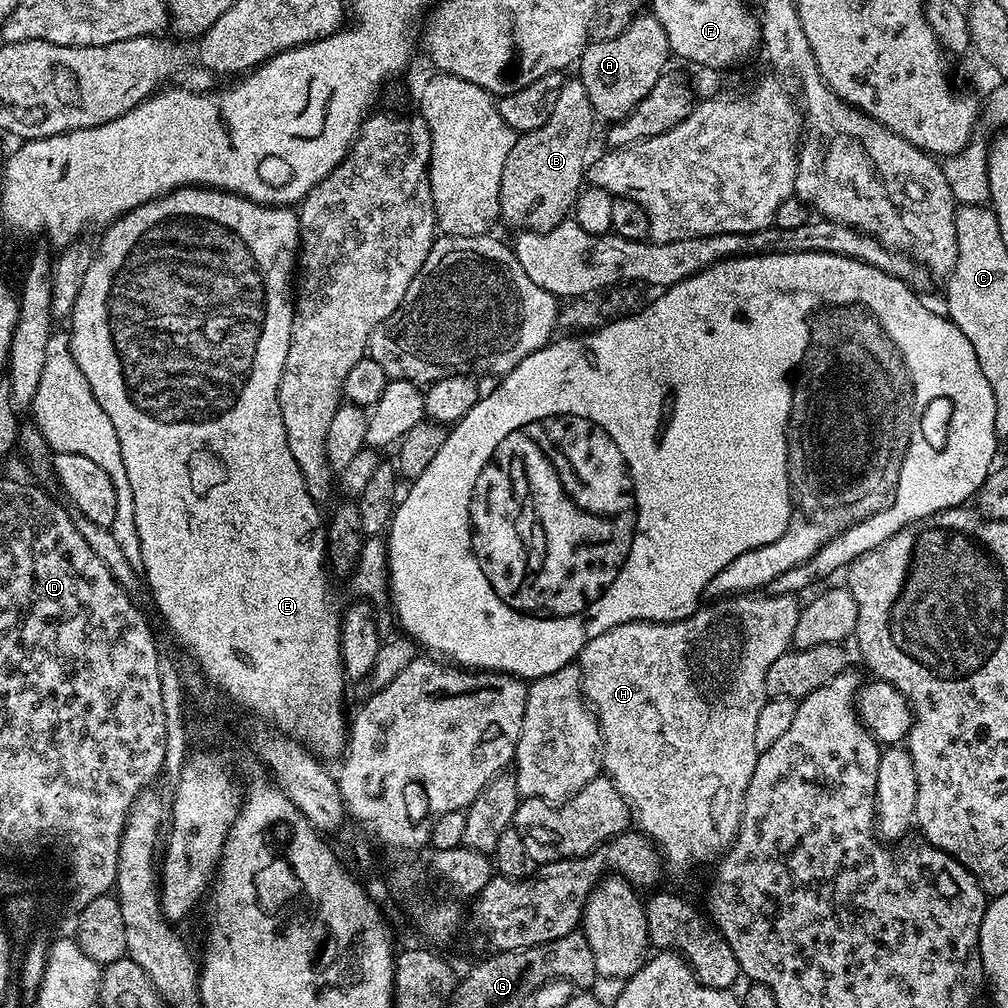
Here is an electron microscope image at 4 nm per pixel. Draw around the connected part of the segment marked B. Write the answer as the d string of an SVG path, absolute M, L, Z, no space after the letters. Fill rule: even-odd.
M579 78L565 79L558 90L558 102L554 102L554 111L538 130L530 130L517 135L510 154L507 155L506 166L503 167L500 198L500 216L502 220L515 230L526 232L549 232L554 230L563 220L569 219L576 207L582 189L586 184L586 169L590 164L588 147L592 144L592 127L598 124L598 117L590 102L590 94L586 94L586 86L582 86Z

